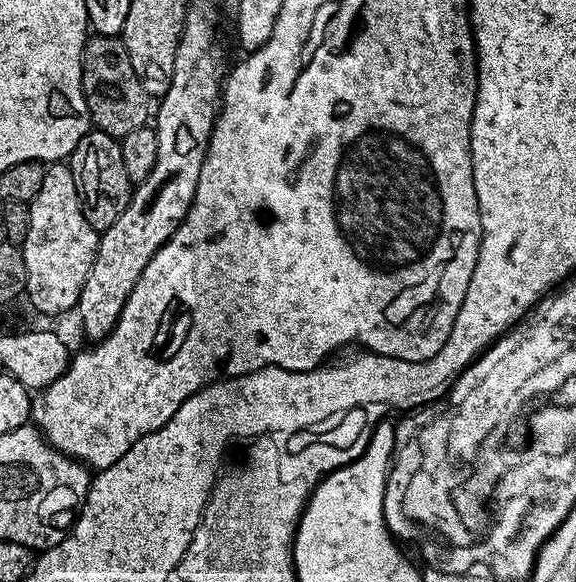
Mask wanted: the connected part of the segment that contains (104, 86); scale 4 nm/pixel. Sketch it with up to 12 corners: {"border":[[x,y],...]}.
{"border":[[93,33],[81,54],[92,126],[118,141],[150,122],[118,36]]}

